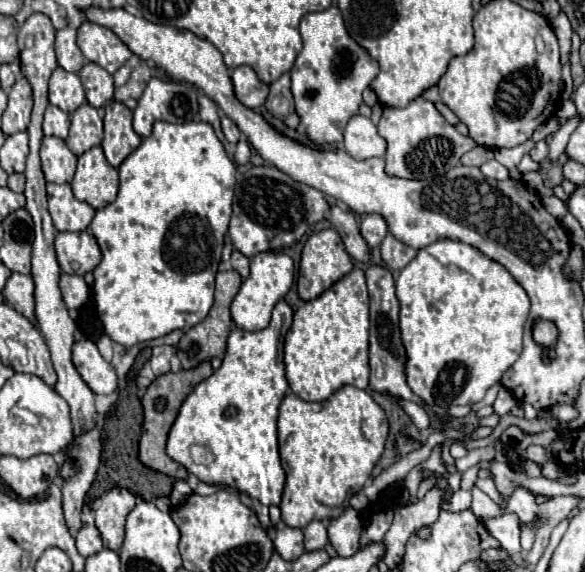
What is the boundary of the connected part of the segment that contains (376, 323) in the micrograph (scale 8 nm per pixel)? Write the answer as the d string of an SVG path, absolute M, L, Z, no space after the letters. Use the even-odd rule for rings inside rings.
M371 266L367 272L367 288L371 296L371 330L369 330L369 356L371 356L371 380L369 388L375 392L389 392L393 396L399 396L403 400L415 400L417 404L425 406L419 396L415 396L407 384L407 374L405 374L405 348L401 342L401 332L399 332L399 300L395 296L395 282L393 274L387 268L381 266ZM379 370L383 370L383 376L379 376Z

